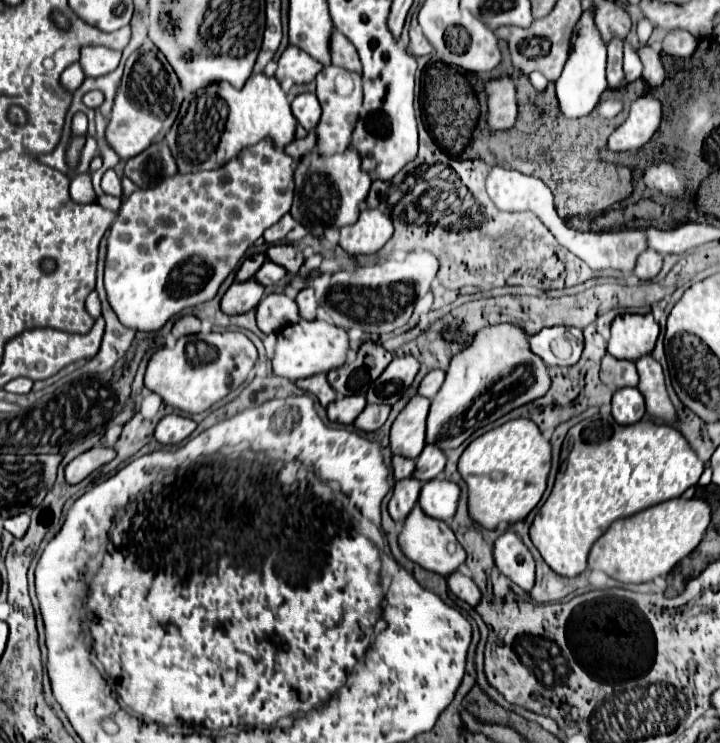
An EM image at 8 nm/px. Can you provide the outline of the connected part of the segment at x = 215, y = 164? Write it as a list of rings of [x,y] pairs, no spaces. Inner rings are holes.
[[[252,74],[240,90],[228,82],[220,82],[220,84],[210,84],[206,88],[198,90],[190,98],[184,98],[178,118],[176,118],[174,126],[170,128],[170,132],[166,134],[166,142],[178,164],[178,172],[192,174],[192,172],[202,172],[202,170],[216,170],[216,168],[224,166],[228,160],[232,160],[240,150],[244,150],[264,138],[270,138],[274,142],[274,146],[278,150],[282,150],[284,146],[288,146],[294,140],[294,130],[296,130],[296,118],[292,116],[290,102],[288,102],[284,90],[280,88],[278,80],[274,76],[268,78],[264,74]]]

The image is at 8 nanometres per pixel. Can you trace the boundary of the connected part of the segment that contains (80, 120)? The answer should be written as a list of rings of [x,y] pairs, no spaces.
[[[78,112],[72,118],[72,136],[84,136],[84,134],[86,134],[86,116],[84,112]]]

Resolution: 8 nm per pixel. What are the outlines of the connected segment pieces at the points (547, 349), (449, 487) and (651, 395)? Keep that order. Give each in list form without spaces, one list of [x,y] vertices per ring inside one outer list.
[[[552,326],[530,336],[530,344],[534,354],[542,356],[548,366],[572,366],[584,350],[584,336],[580,328]]]
[[[434,478],[422,486],[418,504],[428,516],[448,522],[458,506],[458,496],[460,496],[458,484],[444,478]]]
[[[646,354],[636,360],[636,368],[640,374],[638,390],[646,400],[646,414],[674,424],[678,420],[678,414],[674,410],[674,404],[668,398],[662,366],[650,354]]]

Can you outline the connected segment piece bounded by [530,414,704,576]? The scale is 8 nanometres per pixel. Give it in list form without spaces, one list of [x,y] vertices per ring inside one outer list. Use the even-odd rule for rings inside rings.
[[[594,414],[592,418],[586,418],[572,426],[564,438],[560,452],[560,468],[552,494],[538,510],[530,528],[532,544],[538,548],[544,562],[554,572],[578,576],[588,568],[586,562],[592,544],[608,530],[614,520],[632,516],[640,510],[682,496],[690,486],[698,484],[702,472],[704,462],[694,454],[686,438],[676,428],[666,424],[654,424],[648,418],[642,418],[636,424],[622,426],[614,422],[610,414]]]

